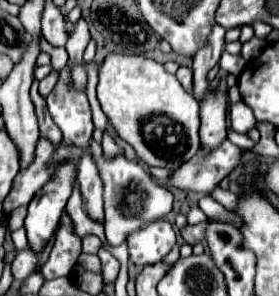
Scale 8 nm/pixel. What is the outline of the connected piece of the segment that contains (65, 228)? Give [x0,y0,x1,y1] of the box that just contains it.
[40,216,80,280]

